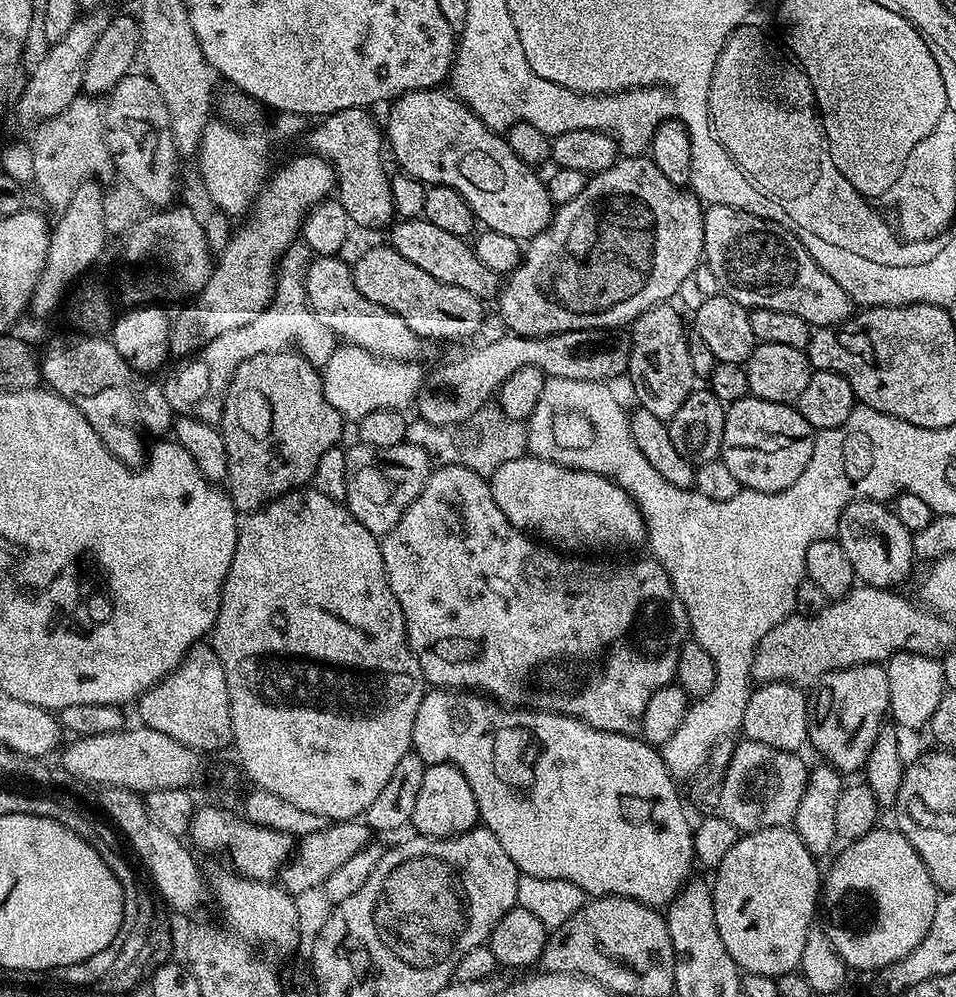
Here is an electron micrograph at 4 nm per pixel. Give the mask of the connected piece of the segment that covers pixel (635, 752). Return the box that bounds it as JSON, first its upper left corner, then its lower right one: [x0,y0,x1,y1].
[412,687,694,910]

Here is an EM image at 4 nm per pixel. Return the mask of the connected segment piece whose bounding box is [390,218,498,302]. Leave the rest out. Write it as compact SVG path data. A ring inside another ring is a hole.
M423 218L415 220L400 220L390 228L392 240L390 247L398 250L402 258L414 262L426 274L438 278L438 282L450 282L450 286L462 286L462 290L470 290L470 294L479 296L481 301L495 297L498 292L498 277L494 270L486 270L476 254L476 249L465 237L455 236L447 230L434 226L434 222Z

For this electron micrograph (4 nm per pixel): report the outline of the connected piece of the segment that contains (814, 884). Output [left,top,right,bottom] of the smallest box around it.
[711,826,822,978]

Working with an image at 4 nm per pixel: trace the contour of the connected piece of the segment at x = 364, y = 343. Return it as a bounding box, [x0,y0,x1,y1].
[304,256,426,360]

